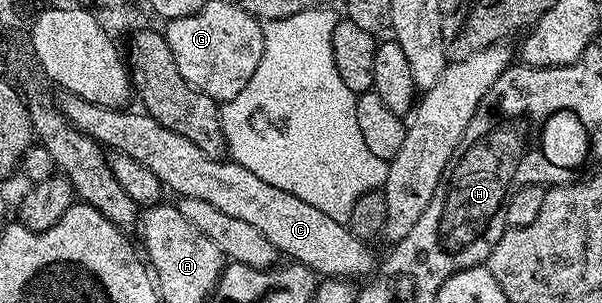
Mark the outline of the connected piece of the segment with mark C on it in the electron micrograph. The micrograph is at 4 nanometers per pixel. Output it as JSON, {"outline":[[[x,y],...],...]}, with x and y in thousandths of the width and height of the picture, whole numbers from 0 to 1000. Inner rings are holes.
{"outline":[[[103,307],[100,320],[98,360],[125,426],[136,429],[146,455],[156,455],[176,498],[218,515],[218,528],[238,541],[238,554],[249,568],[257,568],[276,630],[289,627],[289,644],[304,653],[339,660],[342,673],[364,686],[364,700],[384,713],[389,726],[404,726],[409,739],[417,739],[417,752],[430,752],[430,766],[437,766],[440,789],[460,822],[462,842],[473,848],[475,838],[475,855],[495,865],[498,878],[508,878],[522,904],[540,917],[593,924],[598,904],[613,911],[621,901],[623,851],[620,865],[615,815],[596,795],[575,736],[550,726],[543,700],[530,700],[530,686],[510,673],[510,660],[497,660],[497,647],[470,634],[470,620],[457,620],[457,607],[444,607],[444,594],[430,594],[424,568],[410,568],[410,554],[404,554],[395,535],[352,521],[331,502],[331,488],[324,488],[317,462],[297,449],[297,436],[284,436],[284,422],[271,422],[271,409],[264,409],[264,396],[257,396],[249,376],[219,376],[214,356],[171,356],[164,343],[151,343],[151,330],[138,330],[138,317],[123,310]]]}

